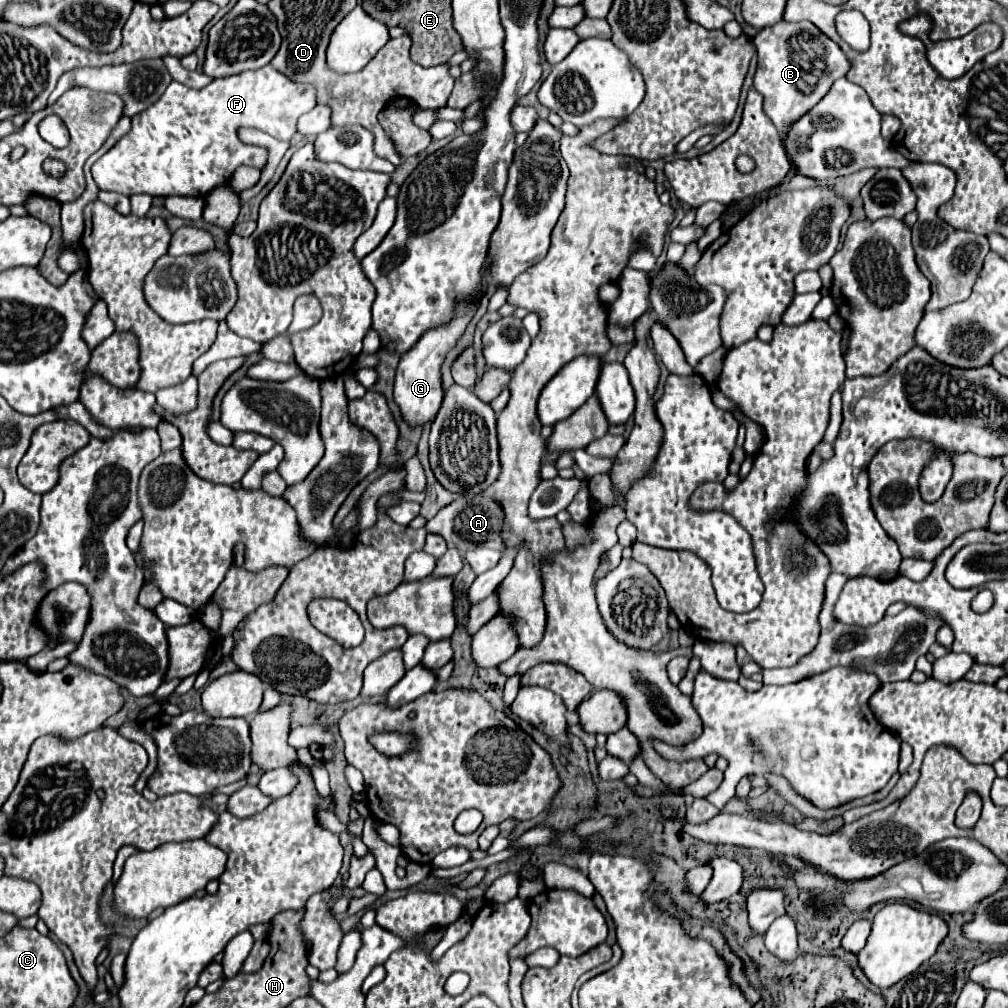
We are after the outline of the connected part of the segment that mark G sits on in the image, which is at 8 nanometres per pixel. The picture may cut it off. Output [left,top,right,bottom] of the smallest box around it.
[393,303,477,427]

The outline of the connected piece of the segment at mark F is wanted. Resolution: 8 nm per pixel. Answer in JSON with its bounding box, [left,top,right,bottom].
[93,65,317,197]

